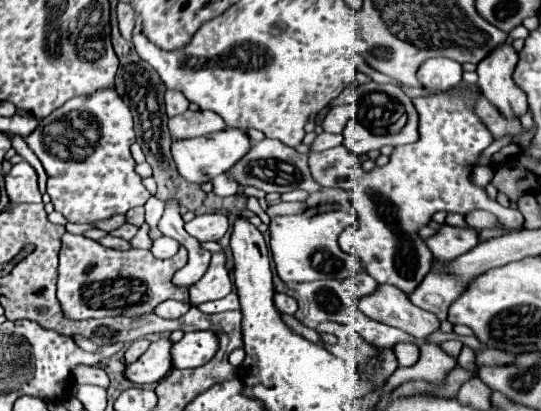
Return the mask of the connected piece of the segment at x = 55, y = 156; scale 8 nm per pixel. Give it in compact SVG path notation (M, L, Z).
M98 89L90 95L80 95L66 101L48 117L40 119L36 131L26 137L26 143L38 155L48 173L48 195L54 209L72 223L92 223L98 219L108 219L116 213L126 213L132 207L144 205L152 197L152 193L142 185L140 175L134 171L136 163L130 155L130 145L134 139L130 109L114 89Z

